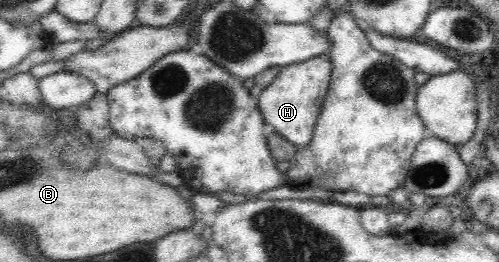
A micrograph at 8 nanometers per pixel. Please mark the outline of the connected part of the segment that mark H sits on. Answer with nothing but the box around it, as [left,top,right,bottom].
[258,55,331,149]

